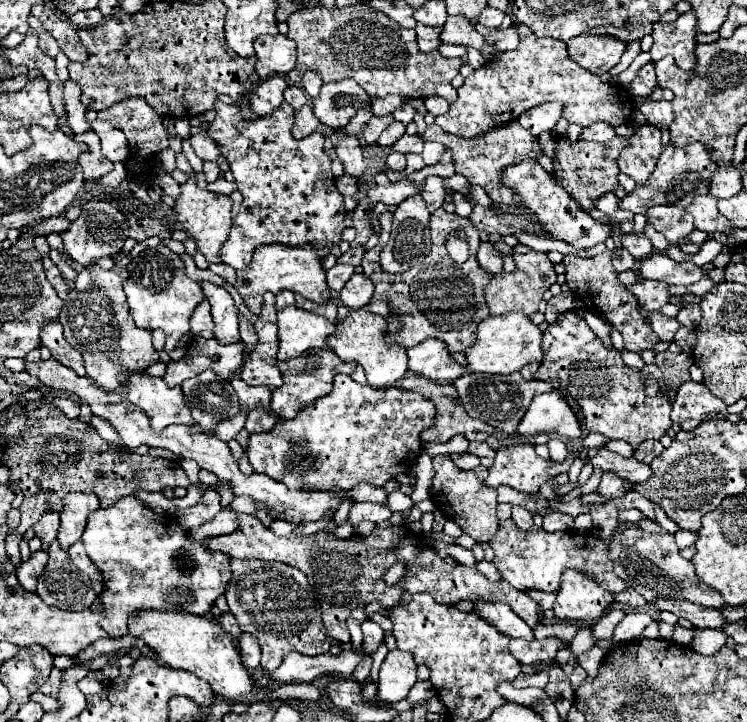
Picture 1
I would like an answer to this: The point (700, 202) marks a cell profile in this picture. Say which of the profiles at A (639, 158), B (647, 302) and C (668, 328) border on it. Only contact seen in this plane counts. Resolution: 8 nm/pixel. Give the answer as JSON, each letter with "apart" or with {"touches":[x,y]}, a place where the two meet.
{"A":"apart","B":"apart","C":"apart"}

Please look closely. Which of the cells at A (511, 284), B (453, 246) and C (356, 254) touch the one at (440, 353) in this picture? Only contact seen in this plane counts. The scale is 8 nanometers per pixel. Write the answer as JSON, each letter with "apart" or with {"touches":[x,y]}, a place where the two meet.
{"A":"apart","B":"apart","C":"apart"}

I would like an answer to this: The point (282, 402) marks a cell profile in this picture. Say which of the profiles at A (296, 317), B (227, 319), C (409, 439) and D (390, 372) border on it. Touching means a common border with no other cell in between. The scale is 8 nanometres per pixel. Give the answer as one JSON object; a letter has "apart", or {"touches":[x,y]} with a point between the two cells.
{"A":{"touches":[302,353]},"B":"apart","C":{"touches":[318,398]},"D":{"touches":[340,357]}}

